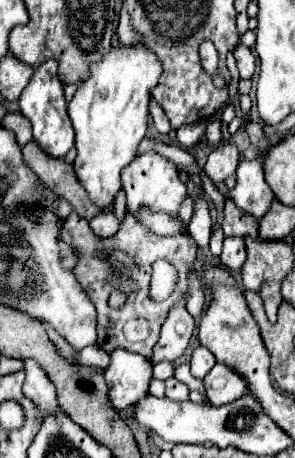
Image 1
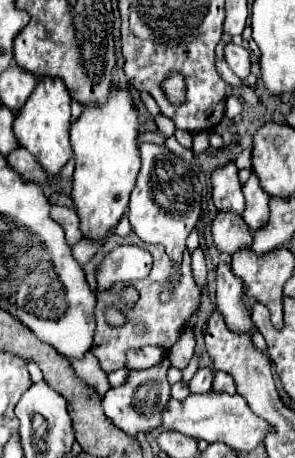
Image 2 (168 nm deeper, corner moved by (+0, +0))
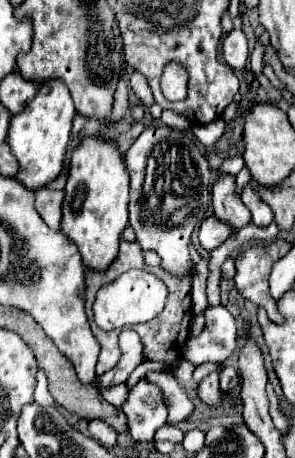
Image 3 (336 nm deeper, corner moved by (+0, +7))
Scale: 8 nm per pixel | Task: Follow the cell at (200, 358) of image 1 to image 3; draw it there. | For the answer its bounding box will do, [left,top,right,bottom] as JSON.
[198,371,222,407]

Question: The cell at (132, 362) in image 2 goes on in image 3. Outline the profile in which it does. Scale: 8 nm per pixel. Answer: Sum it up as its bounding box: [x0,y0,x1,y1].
[98,329,144,387]

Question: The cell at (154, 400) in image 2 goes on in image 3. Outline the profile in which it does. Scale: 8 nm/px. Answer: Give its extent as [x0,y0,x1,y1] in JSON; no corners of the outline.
[120,379,168,441]

